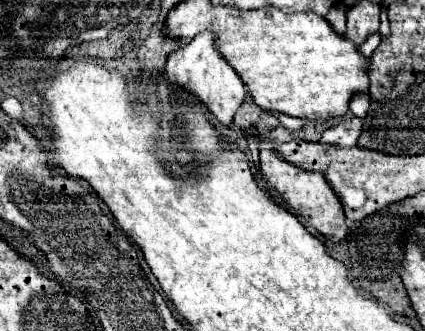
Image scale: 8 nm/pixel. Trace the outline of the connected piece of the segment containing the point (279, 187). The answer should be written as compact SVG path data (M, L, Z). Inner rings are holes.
M268 140L260 144L260 172L262 172L266 186L272 188L286 202L292 214L302 216L312 228L316 228L322 236L326 236L334 244L346 238L346 216L344 216L342 204L332 192L332 188L326 184L326 178L322 178L320 172L296 170L296 166L278 158L278 154L274 152L274 144L270 144Z

